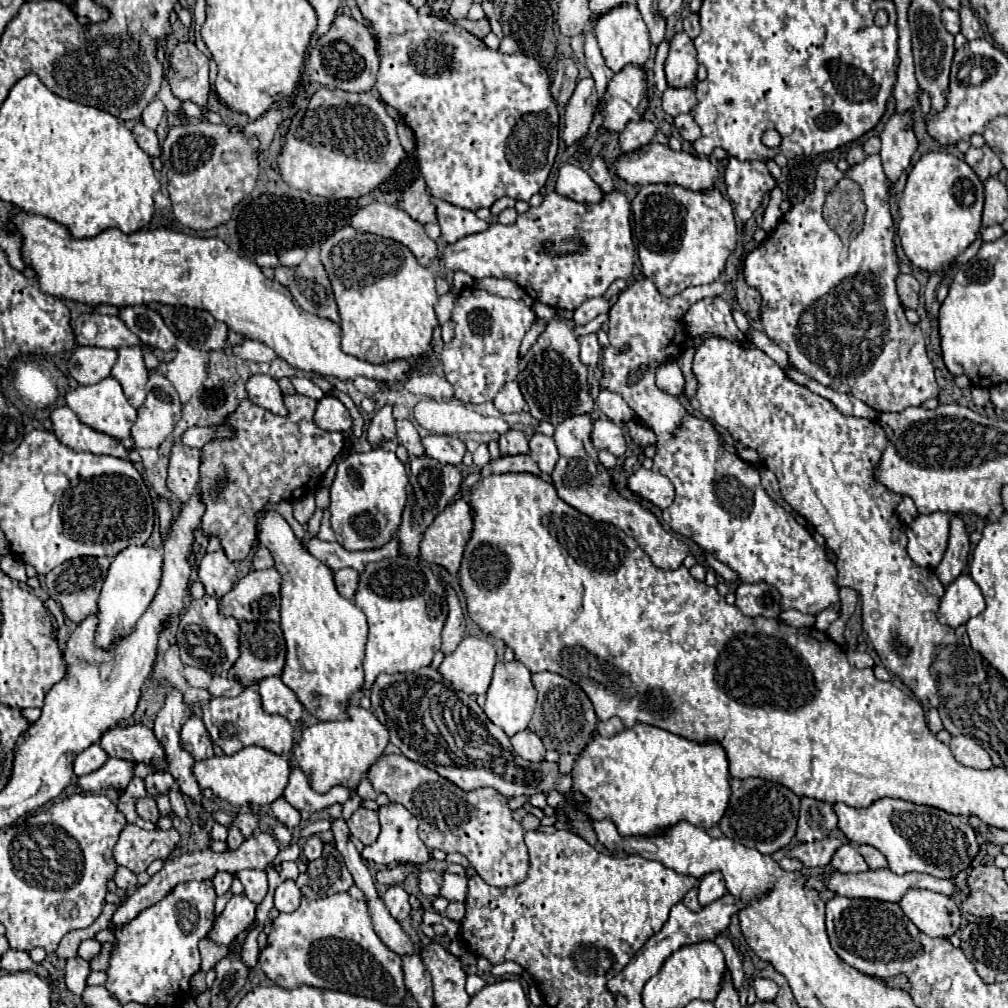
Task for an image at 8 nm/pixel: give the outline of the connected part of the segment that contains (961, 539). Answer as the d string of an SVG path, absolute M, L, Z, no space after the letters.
M952 516L948 550L946 550L942 562L938 564L938 568L934 570L938 580L944 586L954 582L962 574L964 566L968 564L968 554L970 554L970 540L968 540L968 534L964 530L964 522L958 516Z

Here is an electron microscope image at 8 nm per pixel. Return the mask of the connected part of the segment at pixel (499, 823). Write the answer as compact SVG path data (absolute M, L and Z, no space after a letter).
M380 756L380 760L368 770L366 778L374 790L388 794L390 800L404 804L420 820L420 840L430 850L460 852L468 858L478 876L490 886L516 886L528 876L528 850L524 844L524 828L512 818L506 796L494 788L476 788L466 792L428 770L426 766L408 760L406 756Z

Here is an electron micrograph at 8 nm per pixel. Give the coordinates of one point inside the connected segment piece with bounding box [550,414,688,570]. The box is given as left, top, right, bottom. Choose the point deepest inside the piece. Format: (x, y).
(580, 481)

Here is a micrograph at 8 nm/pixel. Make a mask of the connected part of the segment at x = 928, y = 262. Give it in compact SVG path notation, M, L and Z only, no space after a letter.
M928 152L908 174L900 200L898 236L908 260L926 272L944 270L964 252L980 232L984 206L984 184L974 170L954 154Z

